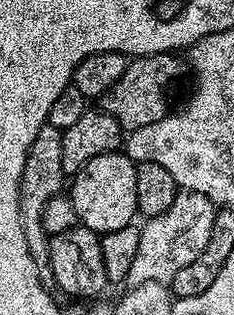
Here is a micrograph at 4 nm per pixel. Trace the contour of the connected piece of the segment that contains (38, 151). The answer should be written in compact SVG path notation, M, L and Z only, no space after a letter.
M45 125L42 129L38 129L38 137L34 137L34 145L30 145L30 153L26 153L26 165L22 165L22 181L20 182L22 229L26 233L26 245L30 245L30 253L34 257L36 266L40 268L40 277L45 281L51 280L52 268L48 266L50 236L44 232L42 217L48 202L61 194L66 187L66 176L62 169L63 136L63 131L59 131L57 127Z

